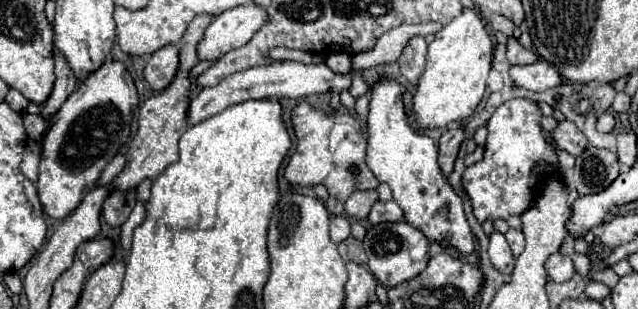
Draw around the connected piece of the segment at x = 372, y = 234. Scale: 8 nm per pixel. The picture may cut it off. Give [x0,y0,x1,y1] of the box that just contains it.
[363,223,429,289]

